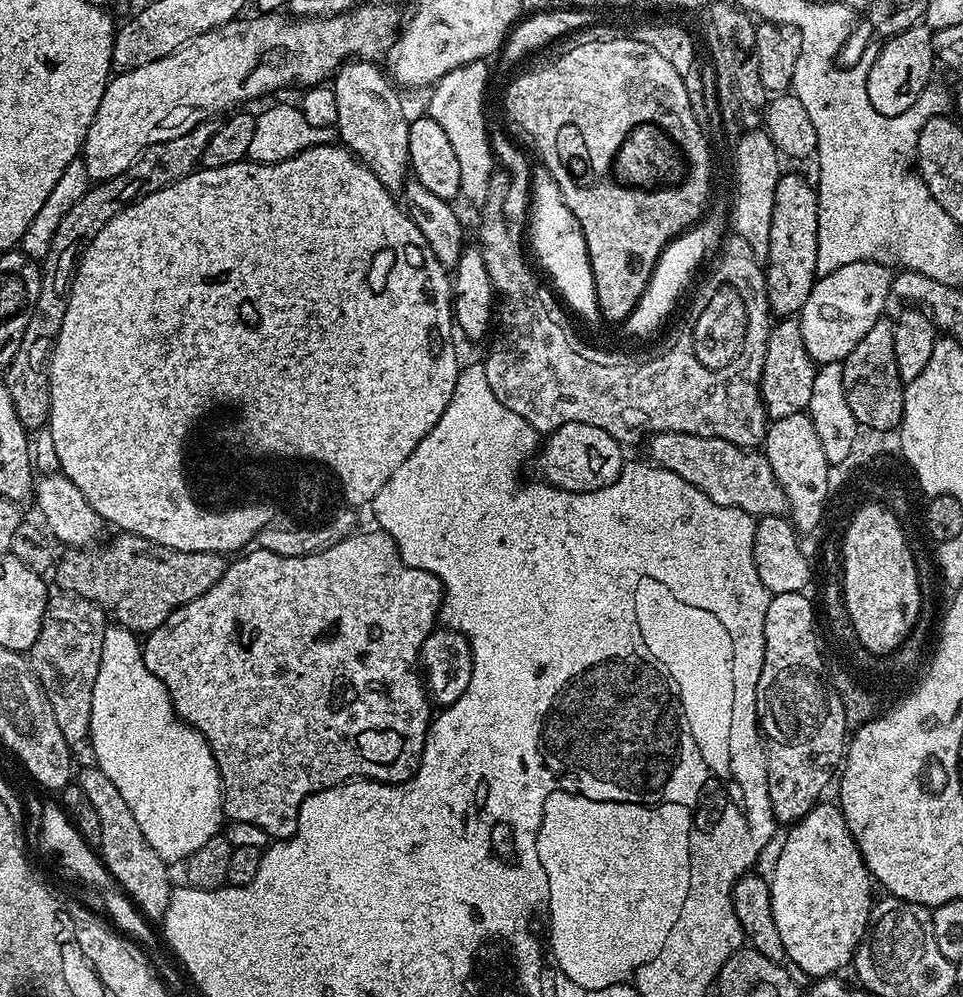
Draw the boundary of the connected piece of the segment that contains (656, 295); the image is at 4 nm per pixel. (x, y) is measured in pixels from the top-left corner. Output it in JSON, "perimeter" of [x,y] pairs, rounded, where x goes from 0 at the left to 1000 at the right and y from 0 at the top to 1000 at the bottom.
{"perimeter":[[[748,187],[740,188],[736,198],[735,211],[731,214],[729,222],[720,226],[708,236],[702,237],[690,249],[684,257],[680,270],[676,275],[675,283],[660,305],[658,311],[645,324],[644,329],[652,337],[671,339],[677,336],[692,321],[694,315],[701,309],[702,301],[711,291],[714,283],[720,282],[720,275],[724,271],[729,259],[735,251],[733,241],[747,237],[748,227],[755,226],[758,219],[758,193]]]}

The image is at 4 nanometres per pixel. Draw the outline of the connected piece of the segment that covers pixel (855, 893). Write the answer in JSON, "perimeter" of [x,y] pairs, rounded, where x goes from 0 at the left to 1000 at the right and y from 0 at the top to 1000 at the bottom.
{"perimeter":[[[867,805],[846,806],[827,826],[817,831],[818,840],[806,859],[806,868],[800,878],[804,929],[819,964],[827,966],[842,981],[864,981],[871,971],[886,966],[889,951],[895,945],[897,934],[901,932],[901,922],[906,916],[908,884],[897,868],[895,857],[879,828],[879,820]]]}

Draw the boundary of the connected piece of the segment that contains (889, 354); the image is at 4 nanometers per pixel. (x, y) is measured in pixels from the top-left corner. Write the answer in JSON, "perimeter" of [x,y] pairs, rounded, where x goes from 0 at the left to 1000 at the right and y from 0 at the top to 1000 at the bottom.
{"perimeter":[[[915,318],[874,364],[874,385],[889,424],[912,431],[931,430],[939,417],[940,386],[934,377],[928,353],[928,325]]]}

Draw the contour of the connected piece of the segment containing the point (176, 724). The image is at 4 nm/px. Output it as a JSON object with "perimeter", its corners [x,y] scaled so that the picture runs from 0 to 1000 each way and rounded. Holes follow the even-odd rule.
{"perimeter":[[[112,628],[106,636],[106,664],[102,664],[102,680],[96,689],[91,736],[93,744],[76,749],[76,765],[85,772],[104,770],[106,776],[118,784],[131,808],[135,808],[135,816],[143,823],[152,845],[170,864],[194,864],[206,849],[229,838],[228,825],[234,825],[235,819],[226,764],[210,735],[183,717],[172,688],[152,672],[142,635],[133,630]],[[145,718],[160,720],[160,726],[156,726],[160,728],[158,740],[164,744],[162,750],[158,750],[162,760],[160,768],[168,774],[164,782],[177,782],[166,784],[162,798],[145,798],[145,724],[150,724]],[[164,758],[170,758],[172,764],[166,762],[164,766]]]}

